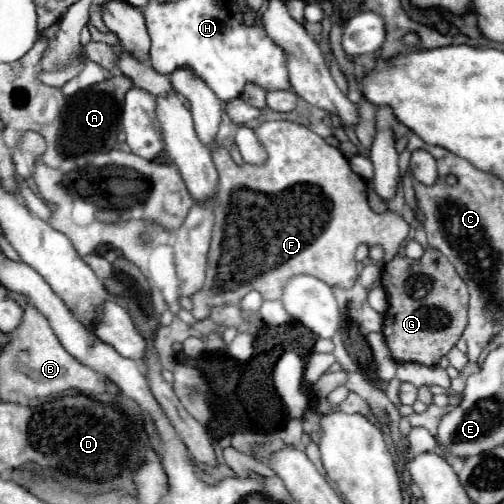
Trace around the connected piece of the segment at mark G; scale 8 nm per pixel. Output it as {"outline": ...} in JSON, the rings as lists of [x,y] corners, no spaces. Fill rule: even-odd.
{"outline":[[[428,247],[420,259],[396,255],[384,265],[382,287],[390,297],[382,333],[392,359],[436,367],[456,345],[468,323],[468,289],[454,265],[434,247]]]}

